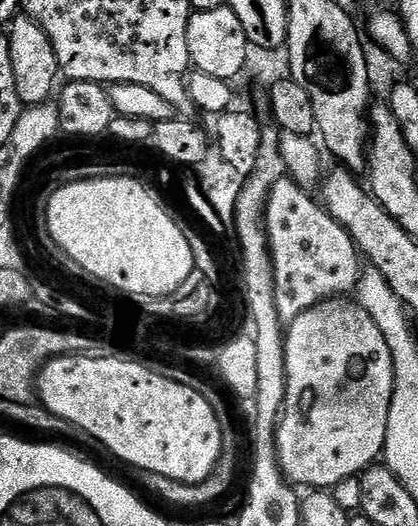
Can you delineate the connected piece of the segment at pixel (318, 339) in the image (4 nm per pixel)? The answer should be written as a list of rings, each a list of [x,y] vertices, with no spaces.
[[[339,297],[325,299],[320,305],[300,313],[300,317],[289,320],[286,337],[286,396],[282,406],[282,418],[278,421],[276,432],[276,454],[278,465],[283,475],[291,484],[303,483],[306,489],[333,489],[340,481],[361,476],[367,467],[379,462],[386,445],[388,429],[388,413],[394,392],[394,370],[392,369],[392,353],[388,353],[388,341],[384,341],[384,333],[368,317],[368,313],[353,298]]]

